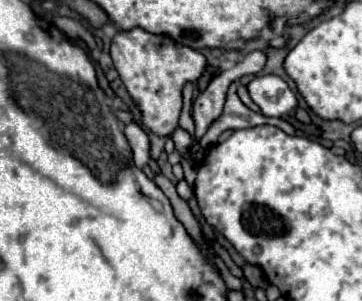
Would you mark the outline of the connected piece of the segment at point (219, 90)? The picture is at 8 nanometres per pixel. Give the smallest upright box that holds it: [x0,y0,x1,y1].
[192,71,230,143]

